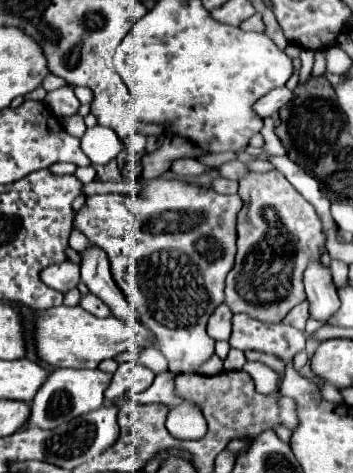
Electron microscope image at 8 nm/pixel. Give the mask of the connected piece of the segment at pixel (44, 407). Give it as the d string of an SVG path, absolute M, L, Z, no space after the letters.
M58 368L50 372L44 386L38 390L32 402L30 422L38 428L56 428L60 422L68 422L76 416L82 416L94 408L102 406L104 390L108 388L112 376L102 370L66 370Z

